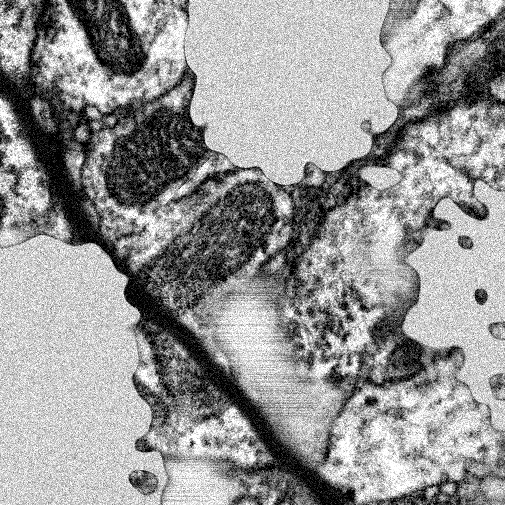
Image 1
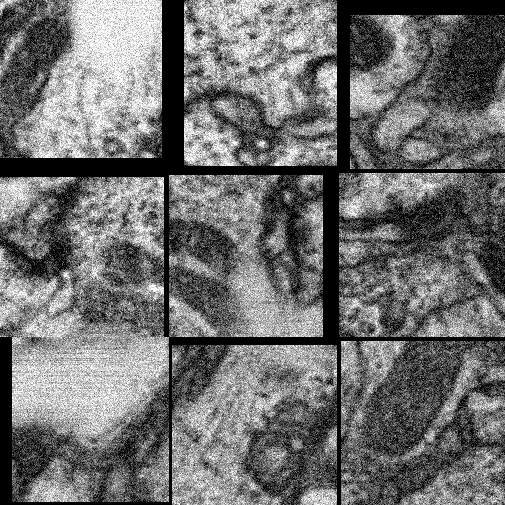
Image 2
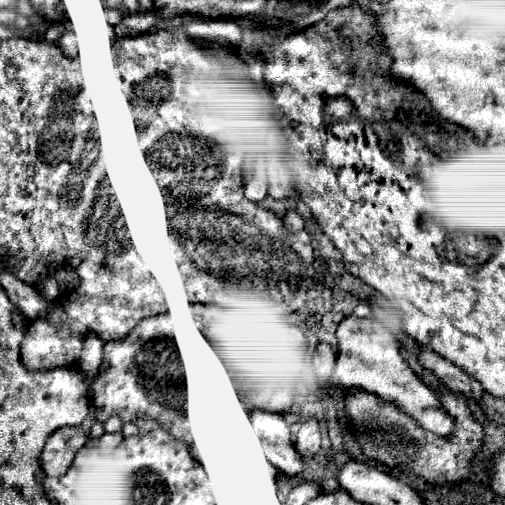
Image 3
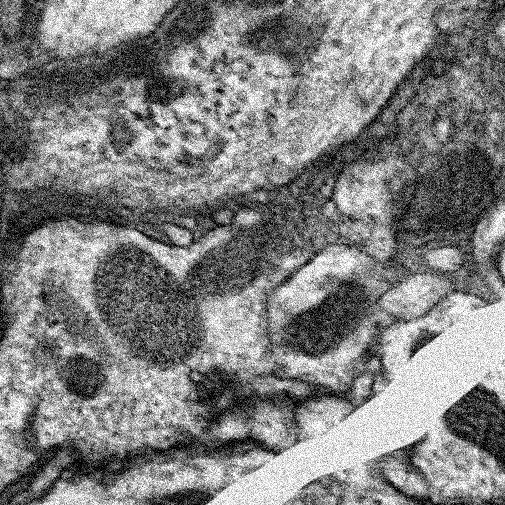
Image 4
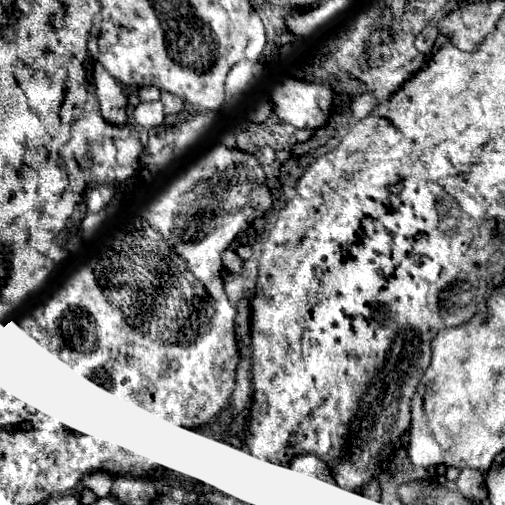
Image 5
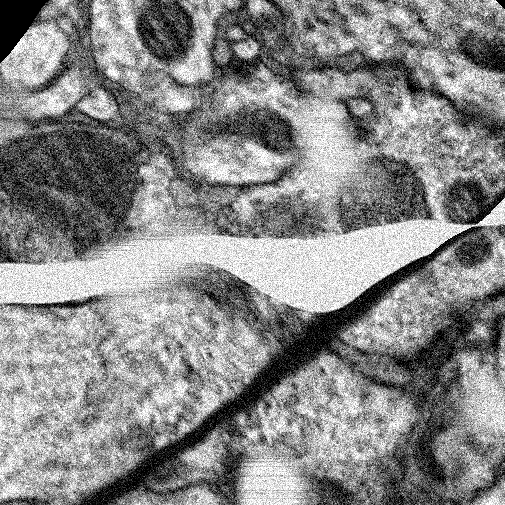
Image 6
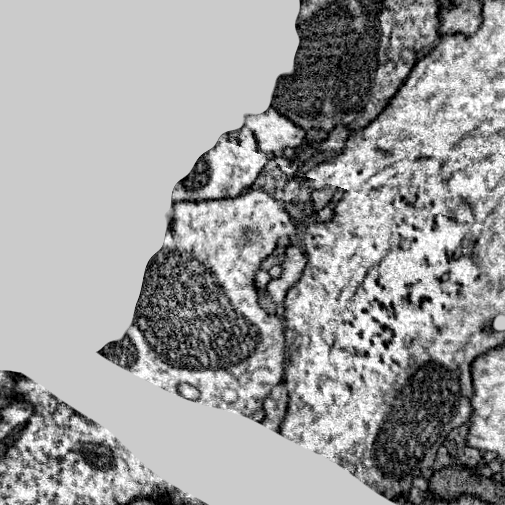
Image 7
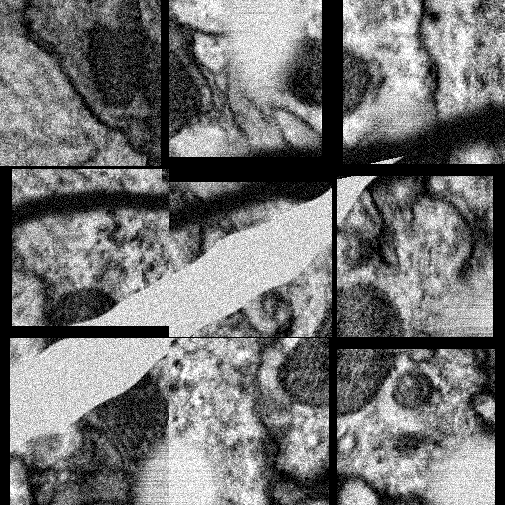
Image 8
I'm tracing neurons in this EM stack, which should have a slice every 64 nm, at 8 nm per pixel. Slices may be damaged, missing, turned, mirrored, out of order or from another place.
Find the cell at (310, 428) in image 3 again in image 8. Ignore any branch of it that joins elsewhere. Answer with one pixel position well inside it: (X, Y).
(212, 52)

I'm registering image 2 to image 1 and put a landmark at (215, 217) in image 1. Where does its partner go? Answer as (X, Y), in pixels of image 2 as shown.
(382, 400)

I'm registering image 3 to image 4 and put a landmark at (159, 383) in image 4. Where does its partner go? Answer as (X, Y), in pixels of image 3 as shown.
(59, 229)

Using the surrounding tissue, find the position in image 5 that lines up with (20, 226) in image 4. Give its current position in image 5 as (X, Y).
(215, 432)

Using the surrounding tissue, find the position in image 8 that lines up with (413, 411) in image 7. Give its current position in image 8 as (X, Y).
(143, 411)

